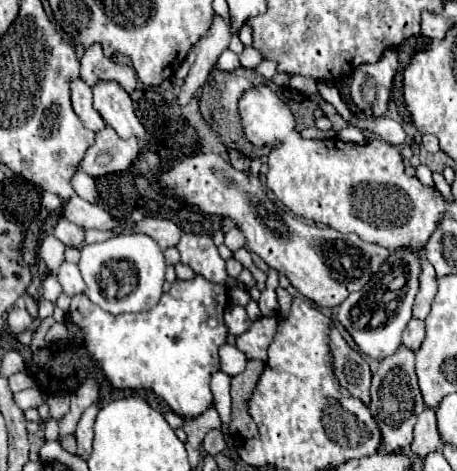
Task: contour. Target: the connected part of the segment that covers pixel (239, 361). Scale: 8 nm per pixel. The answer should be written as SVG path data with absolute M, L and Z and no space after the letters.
M224 343L222 347L220 347L220 369L226 373L226 375L230 375L230 377L234 377L234 375L238 375L238 373L242 373L244 371L244 367L246 367L246 357L244 357L244 353L240 353L234 345L228 345L228 343Z

